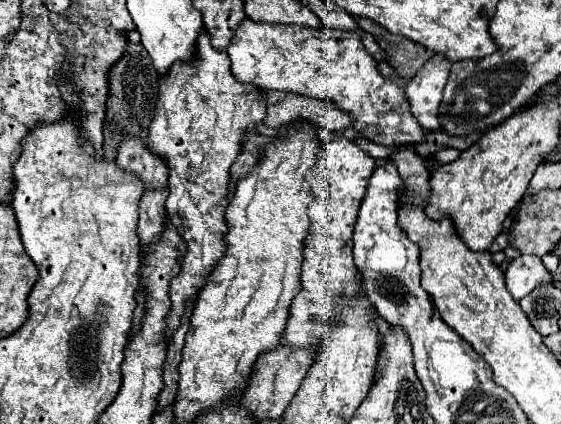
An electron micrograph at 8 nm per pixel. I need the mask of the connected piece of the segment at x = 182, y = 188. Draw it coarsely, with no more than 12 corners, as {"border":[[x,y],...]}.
{"border":[[206,29],[160,77],[148,147],[186,243],[166,339],[224,253],[230,165],[266,117]]}

